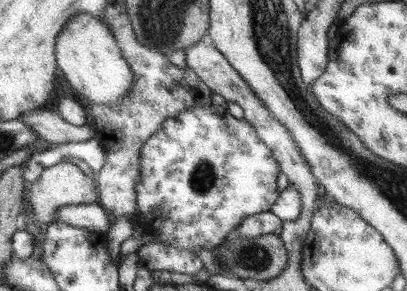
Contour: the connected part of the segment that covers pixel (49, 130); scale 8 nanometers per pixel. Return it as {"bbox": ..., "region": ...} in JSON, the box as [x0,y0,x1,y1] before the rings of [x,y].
{"bbox":[19,109,96,145],"region":[[[35,109],[19,119],[51,145],[89,141],[96,136],[96,131],[90,123],[75,126],[62,119],[55,111]]]}

